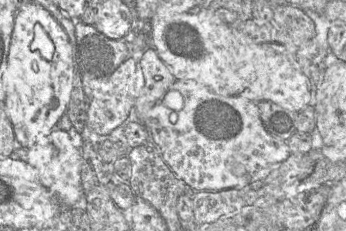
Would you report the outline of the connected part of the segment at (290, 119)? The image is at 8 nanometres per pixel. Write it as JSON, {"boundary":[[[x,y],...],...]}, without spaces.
{"boundary":[[[266,100],[258,102],[257,105],[263,125],[271,135],[287,141],[297,132],[299,112],[287,110]]]}

